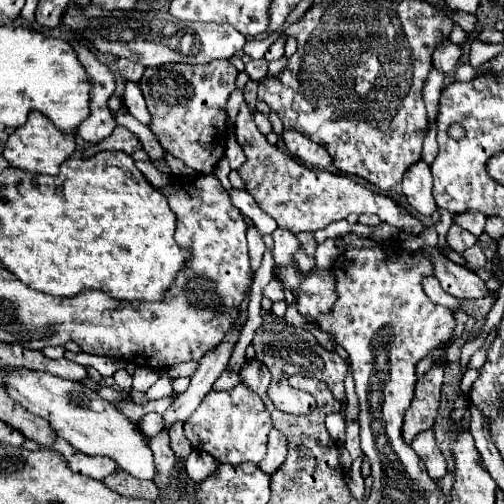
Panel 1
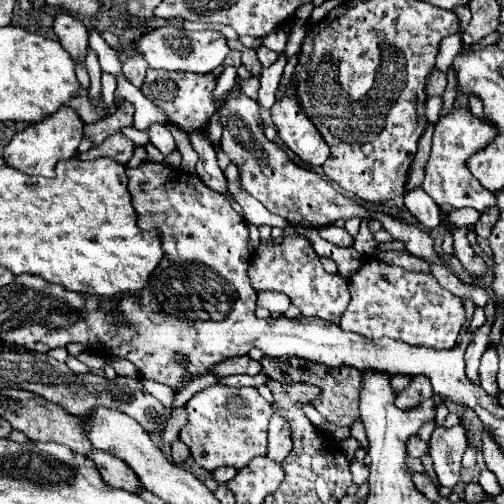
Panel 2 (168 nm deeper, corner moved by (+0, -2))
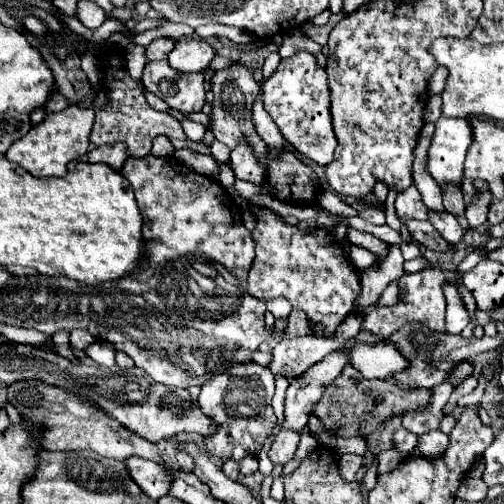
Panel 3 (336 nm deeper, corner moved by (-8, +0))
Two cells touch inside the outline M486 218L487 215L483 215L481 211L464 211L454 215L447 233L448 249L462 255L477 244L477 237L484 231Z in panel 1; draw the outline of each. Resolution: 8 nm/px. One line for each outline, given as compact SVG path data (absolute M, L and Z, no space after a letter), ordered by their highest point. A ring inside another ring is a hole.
M464 211L464 213L454 215L452 224L462 226L477 238L484 231L486 218L487 215L483 215L481 211Z
M451 224L447 233L448 249L462 255L464 251L467 251L467 249L470 249L477 243L477 238L472 233L463 229L462 226Z

